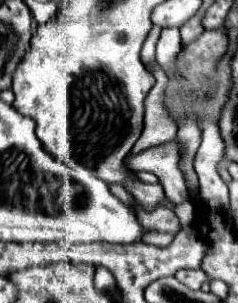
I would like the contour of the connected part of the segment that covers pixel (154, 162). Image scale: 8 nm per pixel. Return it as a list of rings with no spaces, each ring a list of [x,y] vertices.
[[[163,142],[153,148],[141,150],[137,154],[129,154],[125,158],[129,170],[147,170],[157,174],[165,188],[165,196],[171,202],[181,204],[187,200],[189,190],[185,186],[177,160],[179,160],[179,148],[175,142]]]

